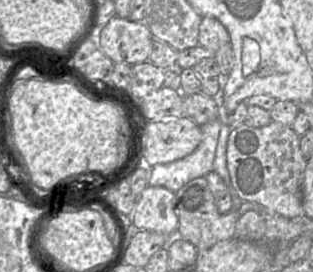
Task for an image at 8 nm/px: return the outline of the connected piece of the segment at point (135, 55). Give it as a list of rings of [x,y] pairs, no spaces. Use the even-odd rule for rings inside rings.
[[[113,17],[99,36],[99,46],[114,63],[135,65],[148,61],[153,35],[144,22]]]

